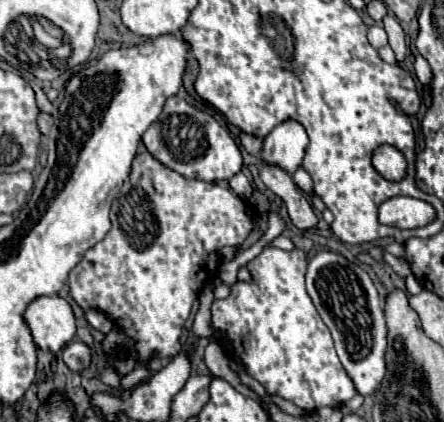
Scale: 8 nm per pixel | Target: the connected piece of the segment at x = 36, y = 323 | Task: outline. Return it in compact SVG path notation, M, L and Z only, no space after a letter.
M41 296L23 314L33 342L45 352L59 352L75 336L75 316L67 300Z

